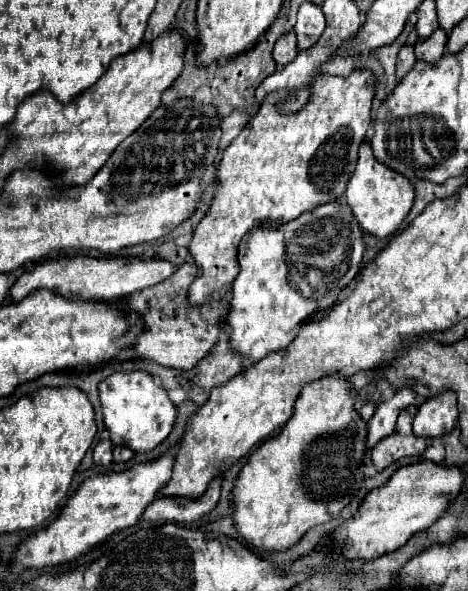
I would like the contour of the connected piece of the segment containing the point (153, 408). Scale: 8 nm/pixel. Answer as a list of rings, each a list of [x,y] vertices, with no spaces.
[[[146,371],[114,373],[106,377],[98,387],[104,425],[110,431],[114,445],[130,447],[134,453],[148,453],[160,445],[172,431],[176,419],[176,407],[168,399],[164,387],[158,387]]]

